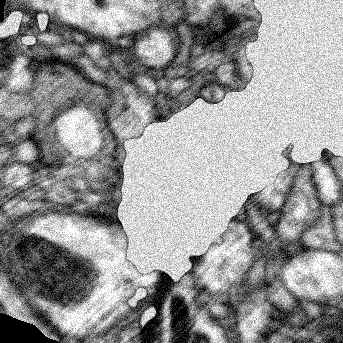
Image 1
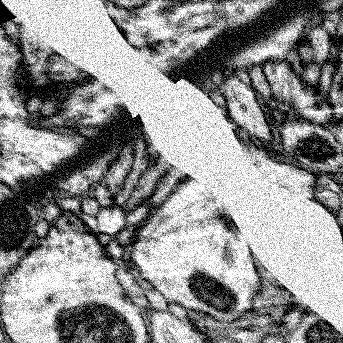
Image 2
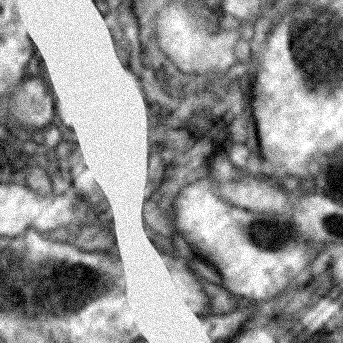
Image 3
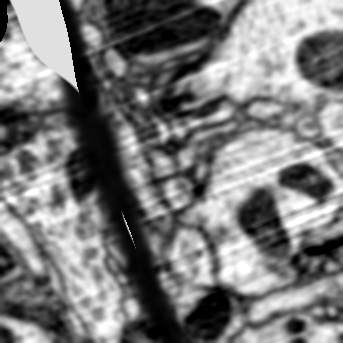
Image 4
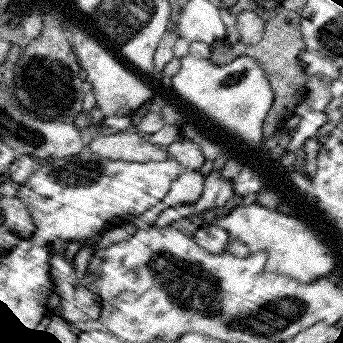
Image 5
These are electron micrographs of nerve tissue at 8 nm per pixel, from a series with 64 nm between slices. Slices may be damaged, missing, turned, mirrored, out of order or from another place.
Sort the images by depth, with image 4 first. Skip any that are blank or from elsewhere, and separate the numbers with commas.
4, 2, 5, 3, 1

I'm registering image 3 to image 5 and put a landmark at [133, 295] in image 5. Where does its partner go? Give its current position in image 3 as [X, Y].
[111, 320]

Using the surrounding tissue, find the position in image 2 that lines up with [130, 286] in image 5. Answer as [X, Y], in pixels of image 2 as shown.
[165, 57]

